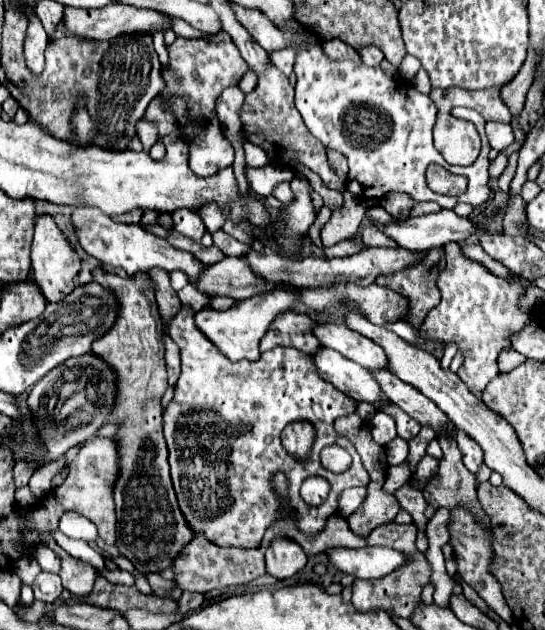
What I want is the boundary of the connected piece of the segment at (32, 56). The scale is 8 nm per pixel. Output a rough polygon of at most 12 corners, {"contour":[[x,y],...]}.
{"contour":[[39,18],[29,20],[25,60],[31,72],[43,72],[47,32]]}

